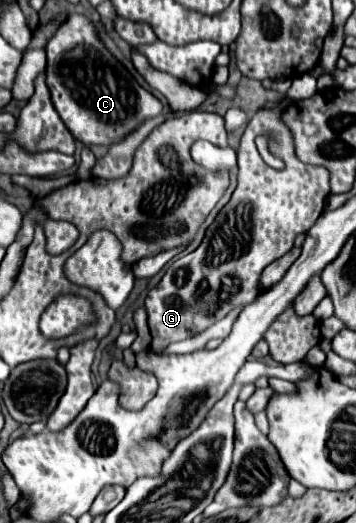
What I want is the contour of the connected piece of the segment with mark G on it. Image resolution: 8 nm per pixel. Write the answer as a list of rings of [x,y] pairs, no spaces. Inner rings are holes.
[[[285,104],[277,110],[259,110],[249,120],[237,152],[239,172],[231,200],[207,228],[199,248],[175,260],[161,282],[149,290],[145,308],[149,316],[147,324],[155,342],[153,352],[207,330],[233,308],[255,302],[261,294],[261,272],[273,260],[285,256],[293,248],[297,232],[307,232],[323,212],[325,198],[329,196],[329,172],[323,166],[303,166],[303,162],[297,162],[293,150],[287,150],[287,168],[273,170],[263,162],[255,148],[257,134],[265,134],[269,128],[283,128],[281,144],[293,144],[291,134],[281,120],[283,110]],[[229,252],[233,252],[233,256],[225,258]]]

